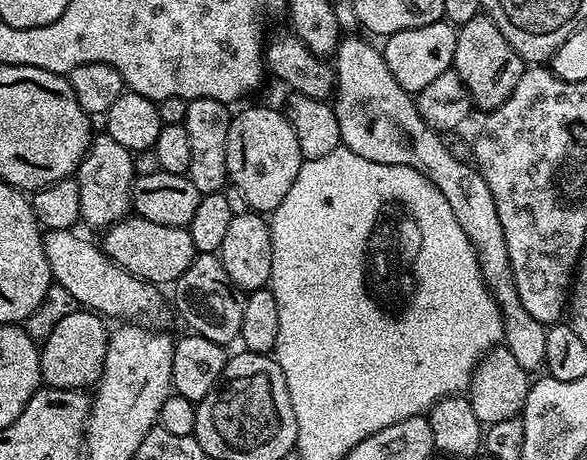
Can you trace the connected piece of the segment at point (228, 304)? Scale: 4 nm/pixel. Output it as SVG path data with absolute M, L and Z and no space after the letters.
M198 253L195 261L189 266L189 270L185 270L185 274L181 274L176 278L173 291L175 291L175 308L179 311L180 318L191 327L188 329L194 335L204 336L205 338L209 338L209 342L217 342L224 346L230 345L230 340L233 340L233 342L239 340L241 318L245 315L245 302L247 301L247 297L243 289L235 285L233 278L229 278L225 266L220 262L216 253Z

